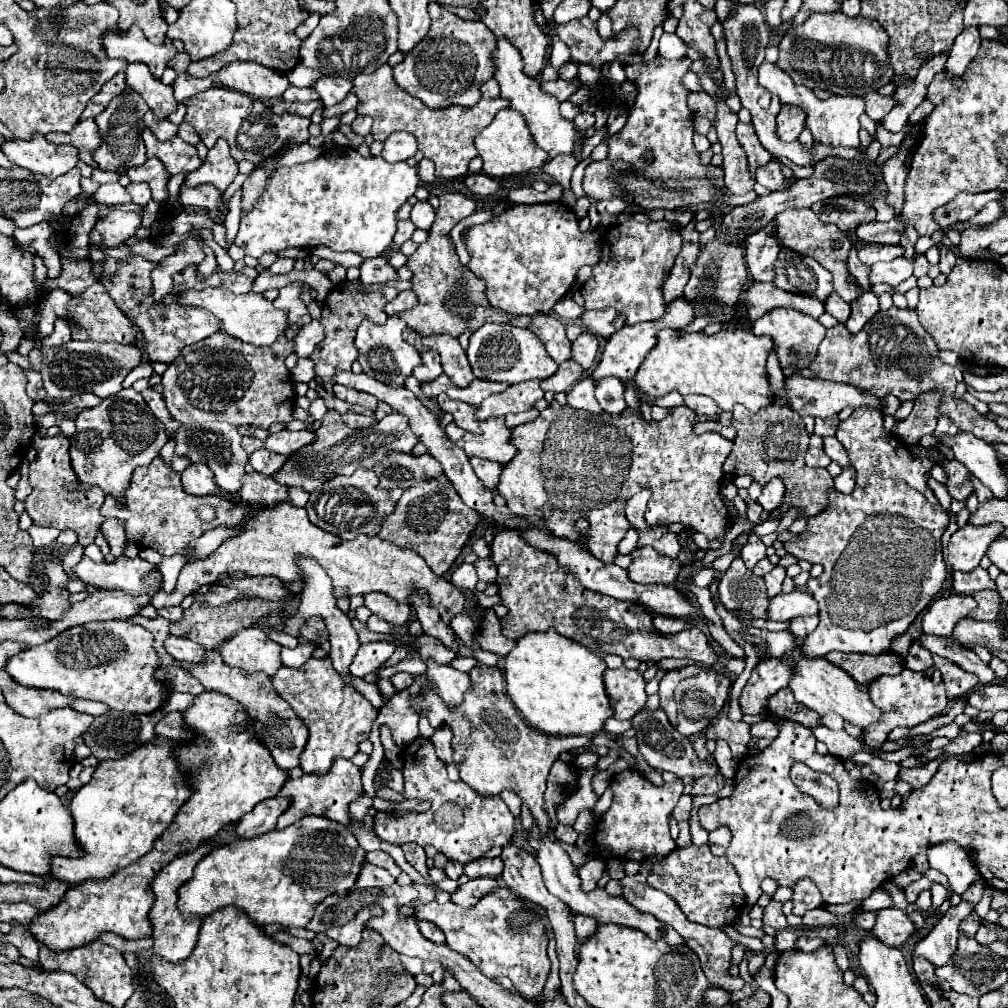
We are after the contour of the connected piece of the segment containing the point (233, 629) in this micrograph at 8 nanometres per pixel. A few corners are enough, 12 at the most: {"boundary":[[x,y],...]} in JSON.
{"boundary":[[263,599],[212,607],[194,601],[170,633],[217,649],[285,607]]}

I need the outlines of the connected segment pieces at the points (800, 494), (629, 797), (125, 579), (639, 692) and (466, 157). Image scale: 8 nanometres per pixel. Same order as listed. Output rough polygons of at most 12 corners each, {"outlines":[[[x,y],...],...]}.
{"outlines":[[[773,403],[733,407],[723,463],[765,485],[783,477],[785,503],[813,517],[833,477],[805,465],[803,417]],[[637,769],[611,779],[597,849],[625,861],[675,847],[669,815],[683,783]],[[121,555],[115,563],[83,557],[73,571],[101,589],[133,597],[157,593],[145,581],[157,569],[141,557]],[[625,667],[605,671],[613,717],[631,719],[647,699],[645,679]],[[389,63],[357,75],[357,113],[373,139],[409,131],[435,175],[465,177],[475,137],[509,107],[481,85],[473,107],[429,109]]]}

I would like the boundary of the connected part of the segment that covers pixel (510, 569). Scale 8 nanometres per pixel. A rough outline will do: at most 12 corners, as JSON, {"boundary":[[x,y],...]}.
{"boundary":[[503,529],[491,543],[501,631],[599,657],[715,663],[707,635],[659,635],[647,607],[581,587]]}

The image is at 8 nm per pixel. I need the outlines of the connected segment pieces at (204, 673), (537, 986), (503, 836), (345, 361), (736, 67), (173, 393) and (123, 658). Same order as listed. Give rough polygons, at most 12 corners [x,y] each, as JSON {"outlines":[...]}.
{"outlines":[[[217,650],[180,663],[205,691],[229,695],[281,769],[299,765],[307,727],[265,673]],[[501,887],[469,909],[417,905],[447,945],[527,999],[549,975],[541,921],[511,929],[523,901]],[[431,739],[405,747],[403,797],[425,813],[377,811],[383,841],[435,847],[461,865],[505,845],[501,797],[449,781]],[[337,285],[323,301],[325,339],[311,353],[327,395],[333,373],[351,371],[363,319],[387,321],[383,311],[399,291],[363,293]],[[735,1],[723,25],[741,105],[761,145],[795,165],[817,163],[811,147],[777,137],[779,99],[757,83],[769,25]],[[221,331],[163,373],[179,423],[293,421],[285,333],[269,347]],[[125,621],[65,629],[7,661],[19,685],[153,713],[153,635]]]}

